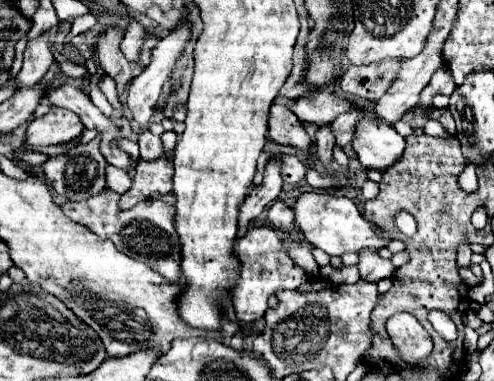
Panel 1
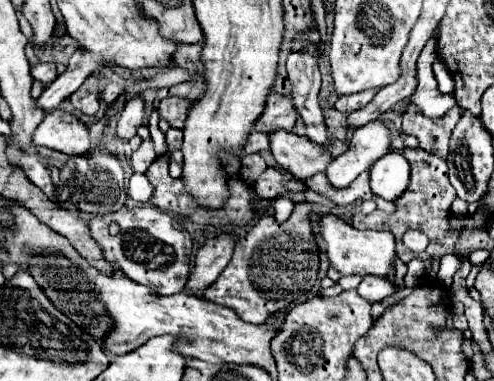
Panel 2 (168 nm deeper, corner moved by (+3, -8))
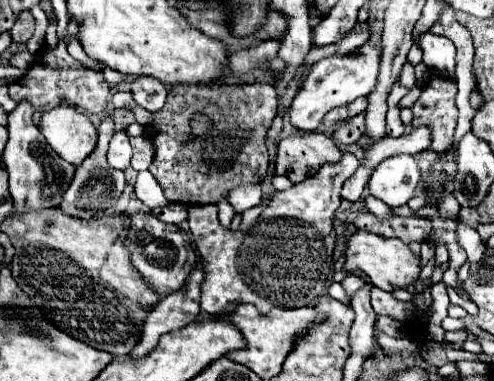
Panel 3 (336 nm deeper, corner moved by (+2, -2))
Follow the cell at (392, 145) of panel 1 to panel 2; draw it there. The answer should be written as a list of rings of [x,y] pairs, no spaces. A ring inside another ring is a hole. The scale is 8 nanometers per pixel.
[[[387,152],[371,170],[371,190],[375,196],[395,202],[409,184],[409,164],[401,152]]]

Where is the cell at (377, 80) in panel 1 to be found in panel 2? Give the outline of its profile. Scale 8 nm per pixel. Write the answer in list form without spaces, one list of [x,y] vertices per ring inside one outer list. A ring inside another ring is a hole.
[[[365,90],[365,92],[359,92],[359,94],[351,94],[351,96],[341,96],[341,98],[337,98],[335,108],[341,114],[349,114],[349,112],[363,108],[373,96],[375,96],[375,90]]]

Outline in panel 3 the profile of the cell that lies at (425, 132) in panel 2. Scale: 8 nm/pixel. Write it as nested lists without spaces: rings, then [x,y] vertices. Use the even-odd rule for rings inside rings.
[[[432,74],[420,98],[412,106],[414,112],[412,130],[426,126],[432,134],[430,148],[440,154],[448,150],[454,140],[456,118],[458,118],[458,108],[454,104],[454,98],[456,98],[456,82]]]

